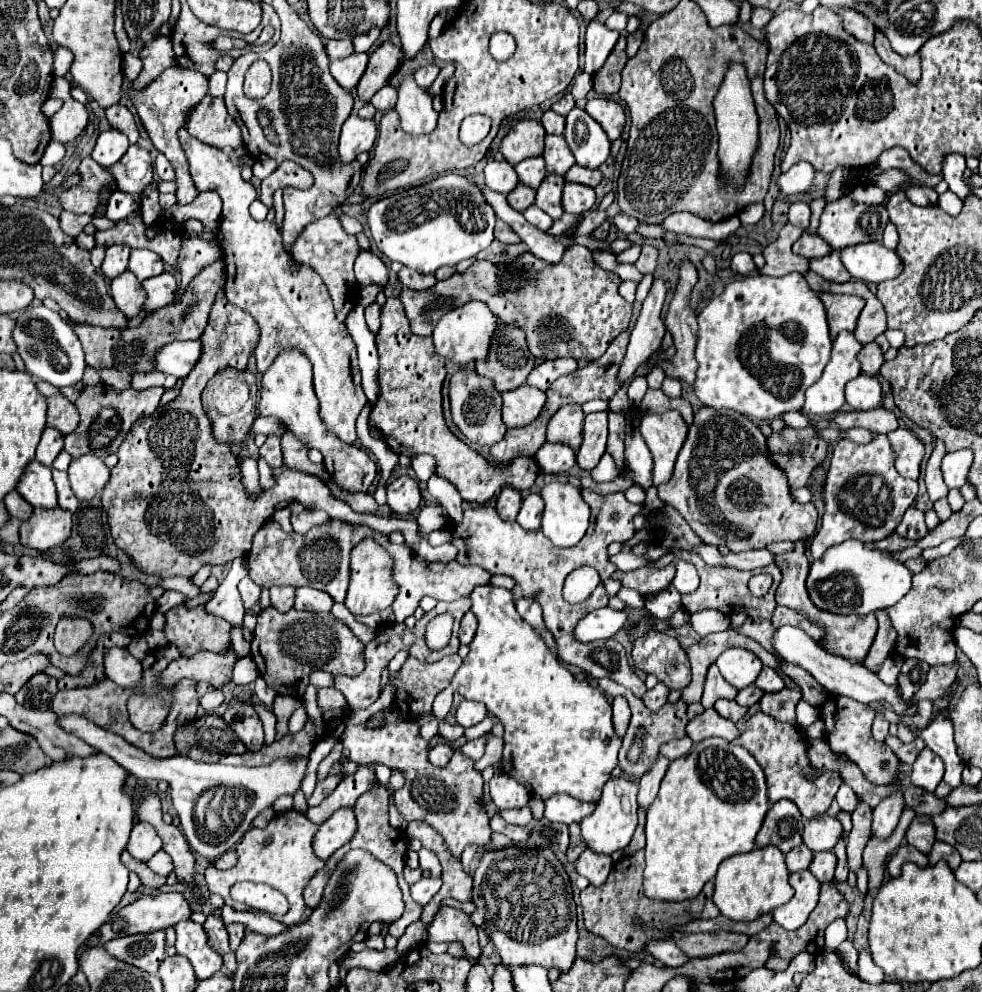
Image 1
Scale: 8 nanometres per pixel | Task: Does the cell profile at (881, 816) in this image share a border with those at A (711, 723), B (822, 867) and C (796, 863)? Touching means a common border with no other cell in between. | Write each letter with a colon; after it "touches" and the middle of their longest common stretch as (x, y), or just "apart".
A: apart
B: apart
C: apart

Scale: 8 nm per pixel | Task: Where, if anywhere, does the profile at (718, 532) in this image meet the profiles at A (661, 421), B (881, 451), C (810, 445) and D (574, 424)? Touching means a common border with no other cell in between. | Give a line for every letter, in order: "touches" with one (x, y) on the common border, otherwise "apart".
A: touches (676, 459)
B: touches (815, 531)
C: touches (776, 465)
D: apart

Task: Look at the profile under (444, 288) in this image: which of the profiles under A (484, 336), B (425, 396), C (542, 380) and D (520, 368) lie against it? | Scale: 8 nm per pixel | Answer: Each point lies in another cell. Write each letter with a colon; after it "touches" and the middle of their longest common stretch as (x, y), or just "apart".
A: touches (464, 304)
B: touches (409, 321)
C: touches (563, 357)
D: touches (524, 336)

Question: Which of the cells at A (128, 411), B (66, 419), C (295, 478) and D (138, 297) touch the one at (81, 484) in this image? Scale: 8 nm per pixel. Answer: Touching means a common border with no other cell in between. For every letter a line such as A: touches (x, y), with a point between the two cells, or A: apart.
A: touches (88, 454)
B: apart
C: touches (107, 483)
D: apart

